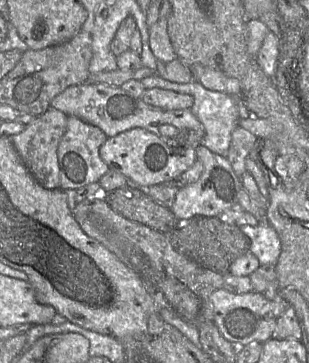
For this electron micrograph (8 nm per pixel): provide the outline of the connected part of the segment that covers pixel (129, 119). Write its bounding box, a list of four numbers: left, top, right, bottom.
[50,82,205,149]

